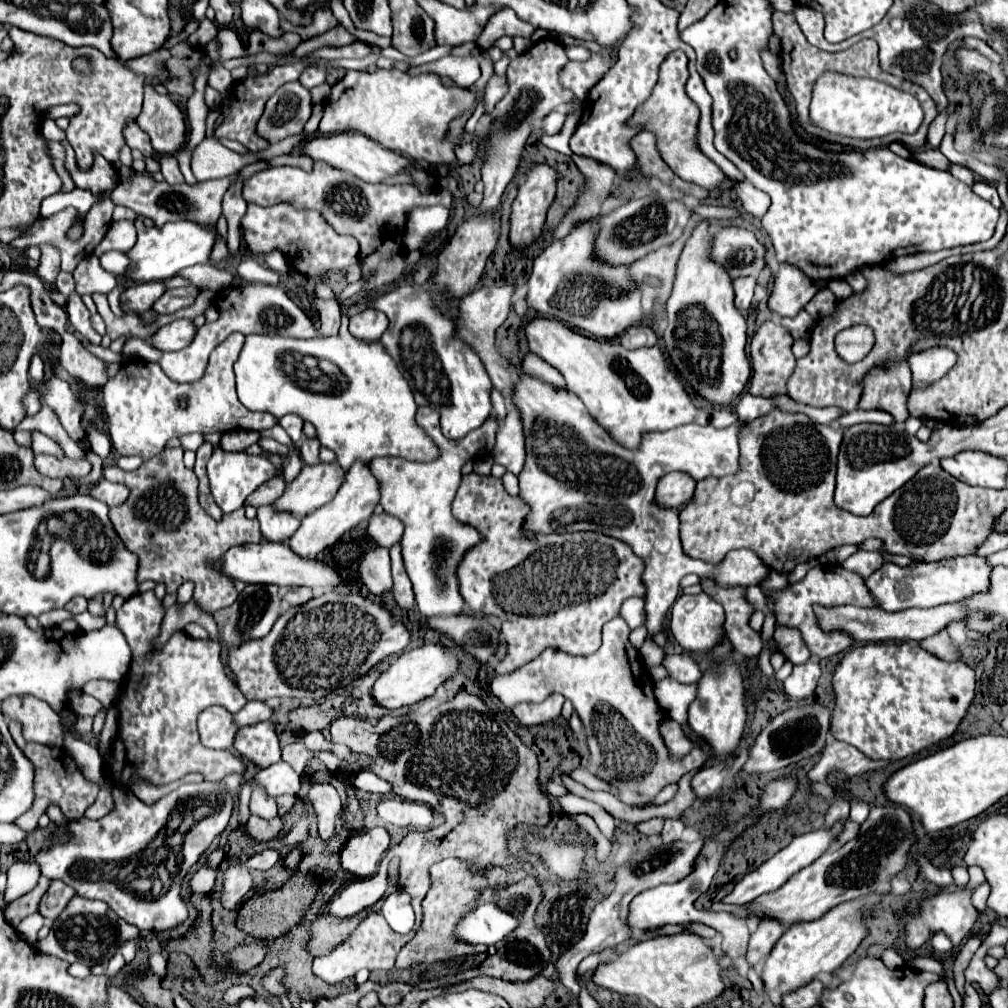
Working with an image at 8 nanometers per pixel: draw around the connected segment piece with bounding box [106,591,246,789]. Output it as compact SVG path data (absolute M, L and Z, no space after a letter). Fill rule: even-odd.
M154 591L132 595L116 611L116 627L124 633L132 649L132 663L126 679L120 681L122 691L116 701L118 733L108 753L108 771L116 785L128 789L132 789L136 781L146 781L156 787L168 785L194 771L202 773L206 781L222 781L230 773L244 775L246 765L240 755L202 747L196 719L210 705L227 705L230 712L236 713L246 705L246 697L226 675L220 647L210 639L192 639L176 631L150 655L150 651L154 651L150 643L154 643L154 635L158 635L164 611ZM146 655L150 655L150 659L146 659Z

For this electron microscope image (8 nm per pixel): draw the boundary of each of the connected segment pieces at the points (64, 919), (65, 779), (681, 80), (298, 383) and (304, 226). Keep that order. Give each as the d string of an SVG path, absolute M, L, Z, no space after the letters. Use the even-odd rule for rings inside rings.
M76 895L66 911L56 919L50 935L38 941L38 949L66 963L84 963L88 967L94 967L100 963L108 963L110 955L120 951L120 947L132 939L140 939L138 927L118 919L118 915L114 915L114 911L110 911L104 901L92 901Z
M10 721L8 729L12 733L12 739L16 741L16 745L22 749L22 753L34 763L36 769L36 779L34 779L34 791L36 791L36 799L30 811L26 811L20 819L16 819L14 823L24 829L26 833L32 833L34 829L38 829L38 819L42 813L46 813L46 809L50 805L58 805L68 821L74 819L82 819L86 809L96 801L100 787L92 781L88 781L80 769L80 765L76 763L76 759L72 755L68 755L66 751L62 751L60 747L46 747L40 743L26 743L26 739L22 739L22 727L18 727L18 723Z
M674 51L666 57L666 61L662 63L662 73L658 79L658 85L654 87L650 99L636 111L632 123L648 127L658 137L658 149L662 153L662 159L670 165L670 169L678 177L682 177L684 181L696 183L700 187L712 189L714 185L718 185L724 179L724 173L708 157L704 157L694 145L700 113L698 113L698 107L694 107L694 103L686 97L686 91L684 91L684 85L688 79L686 65L688 65L688 59L682 51Z
M342 313L340 333L334 337L292 339L282 335L260 335L260 333L246 335L244 347L238 355L238 361L234 363L236 391L238 391L240 403L248 407L250 411L272 413L276 421L280 421L286 413L294 413L302 417L304 421L310 421L316 427L320 443L336 453L336 459L344 471L348 471L356 459L370 463L372 459L384 457L384 455L400 455L410 461L436 459L438 449L414 421L416 403L396 363L384 351L380 341L374 341L374 343L358 341L350 335L348 325L349 317ZM306 357L314 357L316 361L328 361L336 365L338 371L324 373L320 369L320 363L316 363L316 367L314 365L310 367L308 363L304 363Z
M280 203L271 207L248 205L248 211L242 219L242 231L248 247L254 253L268 253L280 249L288 255L288 263L298 273L304 273L312 279L322 277L330 269L346 269L358 259L358 241L350 235L338 235L322 215L314 209L296 209L290 203Z

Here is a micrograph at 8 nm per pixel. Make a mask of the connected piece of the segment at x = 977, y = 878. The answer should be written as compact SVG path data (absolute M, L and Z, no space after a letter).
M972 867L972 877L970 883L966 885L964 891L956 891L956 893L938 893L934 897L924 899L918 915L910 915L910 919L906 921L906 945L912 949L918 949L920 945L924 945L926 941L930 941L930 937L936 931L944 931L954 945L960 945L960 941L972 931L972 925L978 917L978 911L972 907L970 903L970 889L980 885L984 881L984 873L980 867Z

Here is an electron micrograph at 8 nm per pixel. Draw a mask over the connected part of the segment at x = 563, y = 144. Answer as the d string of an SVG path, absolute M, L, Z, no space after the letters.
M578 111L568 113L566 123L564 123L564 127L560 129L560 133L556 133L556 135L544 135L544 137L542 137L542 143L544 143L546 147L550 147L550 149L556 149L556 151L564 153L564 155L572 155L572 151L568 149L568 141L570 141L570 135L572 135L574 129L576 129L578 117L580 117Z

